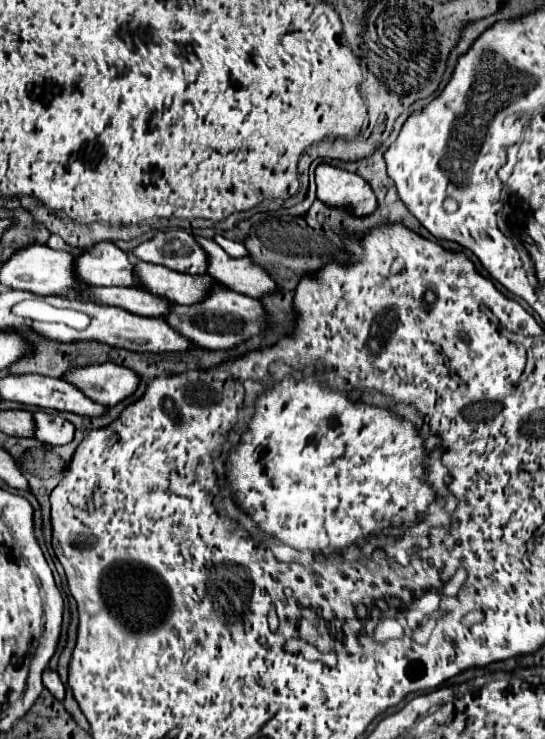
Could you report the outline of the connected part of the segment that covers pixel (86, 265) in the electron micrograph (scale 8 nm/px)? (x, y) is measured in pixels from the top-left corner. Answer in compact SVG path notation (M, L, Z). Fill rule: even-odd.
M97 243L77 257L77 277L93 287L117 285L135 287L133 263L125 251L113 243Z

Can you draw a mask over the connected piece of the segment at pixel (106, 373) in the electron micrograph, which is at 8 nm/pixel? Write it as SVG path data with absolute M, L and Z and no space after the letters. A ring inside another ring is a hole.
M103 363L73 369L65 375L65 381L77 385L89 399L113 407L137 391L141 375L115 363Z

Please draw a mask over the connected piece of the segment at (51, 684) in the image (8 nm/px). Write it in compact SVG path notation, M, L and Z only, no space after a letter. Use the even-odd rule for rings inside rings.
M47 669L47 671L43 673L43 685L45 685L59 701L65 699L65 687L63 687L63 683L61 683L61 679L59 679L57 673L53 673L53 671Z

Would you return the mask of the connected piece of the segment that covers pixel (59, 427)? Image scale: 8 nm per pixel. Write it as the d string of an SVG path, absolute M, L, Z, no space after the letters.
M37 411L35 423L37 423L35 439L39 439L41 443L67 445L73 441L73 433L75 433L73 423L69 423L67 419L59 417L59 415L49 415L45 411Z

